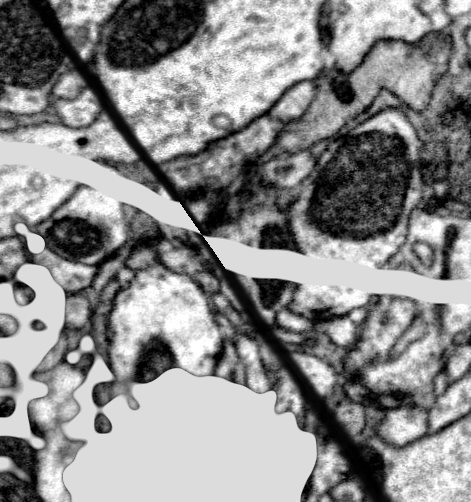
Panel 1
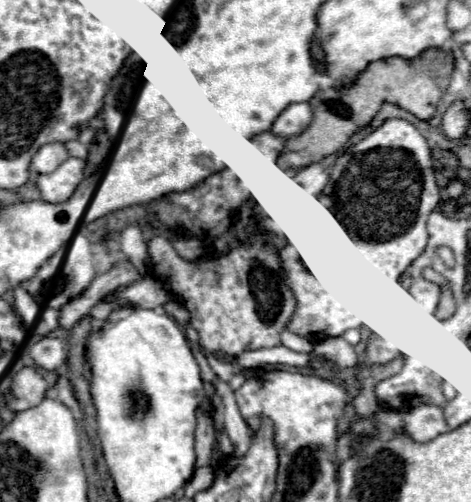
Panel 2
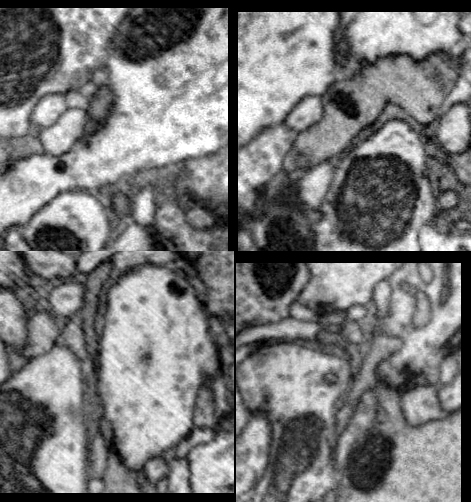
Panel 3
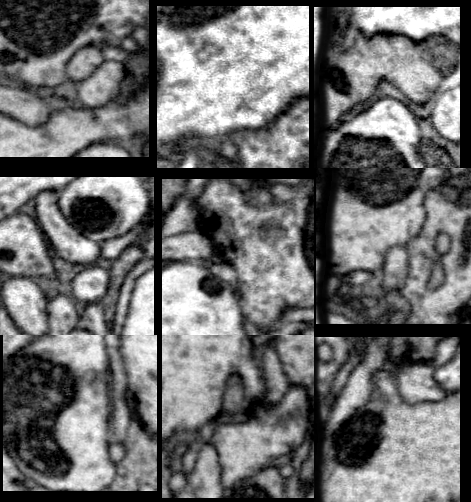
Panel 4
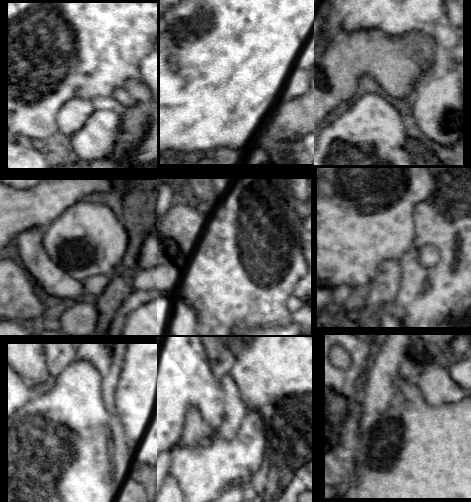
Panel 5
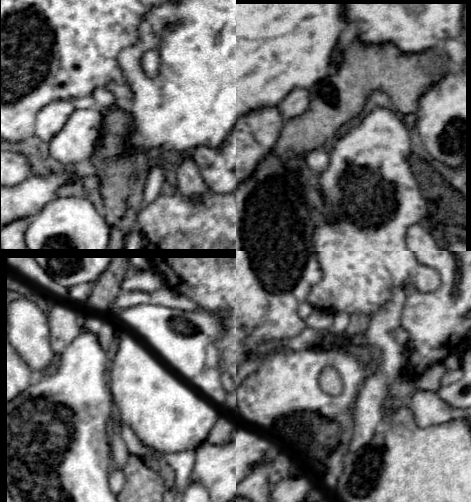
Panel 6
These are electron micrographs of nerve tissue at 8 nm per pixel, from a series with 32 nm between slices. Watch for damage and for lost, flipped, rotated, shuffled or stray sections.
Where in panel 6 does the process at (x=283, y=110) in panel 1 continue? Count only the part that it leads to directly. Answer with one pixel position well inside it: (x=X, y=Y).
(x=297, y=103)

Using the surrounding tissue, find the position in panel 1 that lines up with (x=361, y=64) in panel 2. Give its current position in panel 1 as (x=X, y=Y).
(x=366, y=41)

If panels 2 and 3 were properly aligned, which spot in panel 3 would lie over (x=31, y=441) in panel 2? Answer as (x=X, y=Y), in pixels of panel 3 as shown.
(x=35, y=391)

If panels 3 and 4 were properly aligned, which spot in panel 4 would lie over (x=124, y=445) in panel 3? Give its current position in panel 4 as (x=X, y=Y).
(x=146, y=414)

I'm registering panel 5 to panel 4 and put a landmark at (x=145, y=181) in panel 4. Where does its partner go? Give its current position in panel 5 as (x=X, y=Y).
(x=123, y=217)

